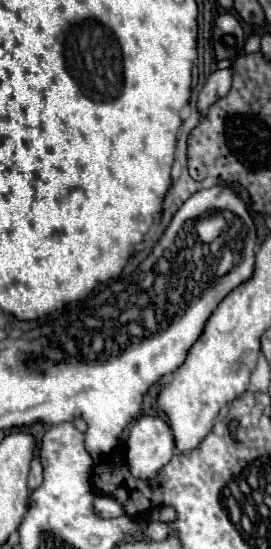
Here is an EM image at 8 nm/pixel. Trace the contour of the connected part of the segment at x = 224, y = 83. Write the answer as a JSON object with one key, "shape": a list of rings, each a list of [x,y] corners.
{"shape":[[[220,69],[220,71],[216,71],[216,73],[212,73],[212,75],[208,77],[204,89],[202,89],[200,95],[198,95],[198,103],[196,103],[196,109],[198,109],[200,115],[204,115],[204,111],[208,111],[208,107],[210,107],[216,99],[228,95],[228,91],[230,91],[230,81],[232,81],[232,71],[230,71],[230,69]]]}

